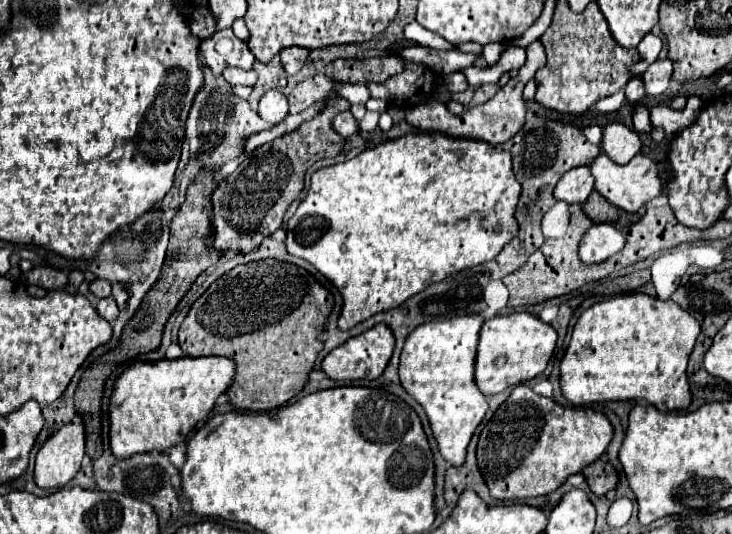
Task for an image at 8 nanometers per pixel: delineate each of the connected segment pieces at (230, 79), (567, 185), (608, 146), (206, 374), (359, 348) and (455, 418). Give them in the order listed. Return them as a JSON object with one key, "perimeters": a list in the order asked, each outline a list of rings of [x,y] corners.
{"perimeters":[[[[229,67],[223,71],[223,77],[227,83],[231,85],[255,85],[257,81],[257,73],[253,69],[245,71],[245,69],[237,69],[237,67]]],[[[575,167],[567,175],[561,177],[559,185],[553,189],[553,197],[557,201],[565,201],[569,205],[583,203],[593,191],[593,177],[587,167]]],[[[607,123],[603,127],[603,151],[611,161],[623,165],[641,151],[641,139],[621,123]]],[[[179,357],[159,361],[133,361],[115,379],[109,399],[109,445],[117,459],[127,459],[137,453],[165,451],[177,443],[185,443],[195,425],[209,417],[217,397],[227,391],[235,375],[235,363],[227,357]]],[[[379,323],[375,325],[373,329],[361,333],[361,335],[355,335],[351,337],[349,341],[345,341],[343,345],[335,347],[333,351],[327,353],[327,357],[323,359],[321,367],[325,371],[325,375],[333,381],[355,381],[355,379],[377,379],[381,377],[381,373],[385,371],[389,359],[391,359],[391,353],[393,353],[393,347],[395,347],[395,339],[393,339],[393,333],[387,325]]],[[[461,315],[419,325],[407,335],[399,363],[401,387],[425,409],[439,453],[455,467],[463,465],[471,435],[489,409],[487,397],[473,381],[481,325],[483,317],[479,315]]]]}

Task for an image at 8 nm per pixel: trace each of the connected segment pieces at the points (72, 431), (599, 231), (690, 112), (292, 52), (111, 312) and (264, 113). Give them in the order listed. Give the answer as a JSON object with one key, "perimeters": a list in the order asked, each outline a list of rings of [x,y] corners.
{"perimeters":[[[[71,421],[49,435],[35,457],[35,483],[43,489],[61,489],[81,467],[85,457],[83,423]]],[[[595,223],[579,243],[579,259],[585,265],[603,263],[611,255],[619,253],[625,245],[625,237],[613,225],[599,225]]],[[[691,95],[687,99],[687,107],[683,111],[675,111],[671,107],[653,107],[651,109],[651,127],[657,129],[661,127],[665,131],[667,139],[673,139],[681,129],[685,129],[695,117],[699,117],[699,111],[703,107],[703,99]]],[[[299,47],[283,49],[283,51],[279,53],[281,65],[283,65],[283,69],[285,69],[289,75],[295,75],[295,73],[303,67],[307,55],[309,55],[309,51],[307,51],[307,49],[299,49]]],[[[105,297],[105,299],[101,299],[101,301],[97,303],[97,311],[99,311],[99,315],[105,317],[109,323],[113,323],[113,321],[117,319],[117,313],[119,313],[117,303],[115,303],[113,297]]],[[[271,89],[259,99],[257,111],[261,119],[265,119],[271,125],[277,125],[287,117],[287,97],[279,89]]]]}

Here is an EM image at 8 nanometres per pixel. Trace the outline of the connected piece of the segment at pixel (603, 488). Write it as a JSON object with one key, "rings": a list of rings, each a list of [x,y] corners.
{"rings":[[[597,459],[595,463],[587,465],[581,473],[585,475],[589,489],[595,495],[605,495],[607,491],[615,489],[615,485],[619,481],[617,471],[613,469],[613,465],[607,459]]]}

